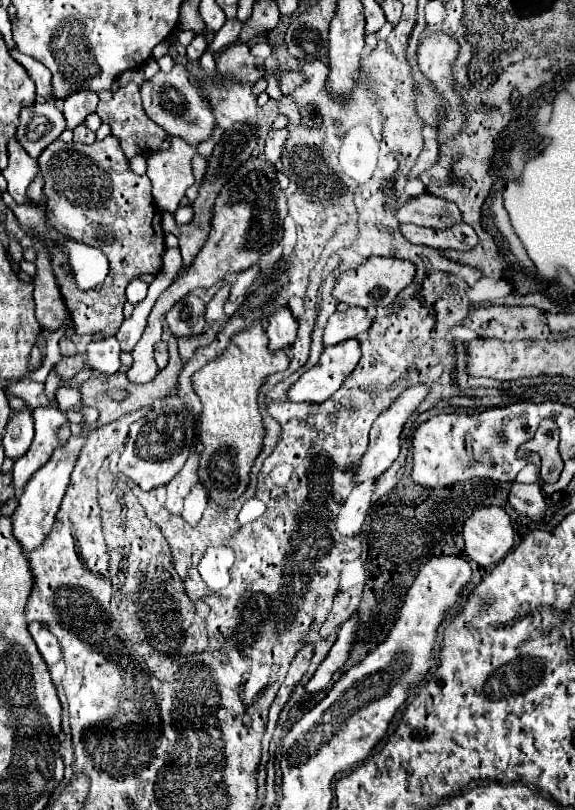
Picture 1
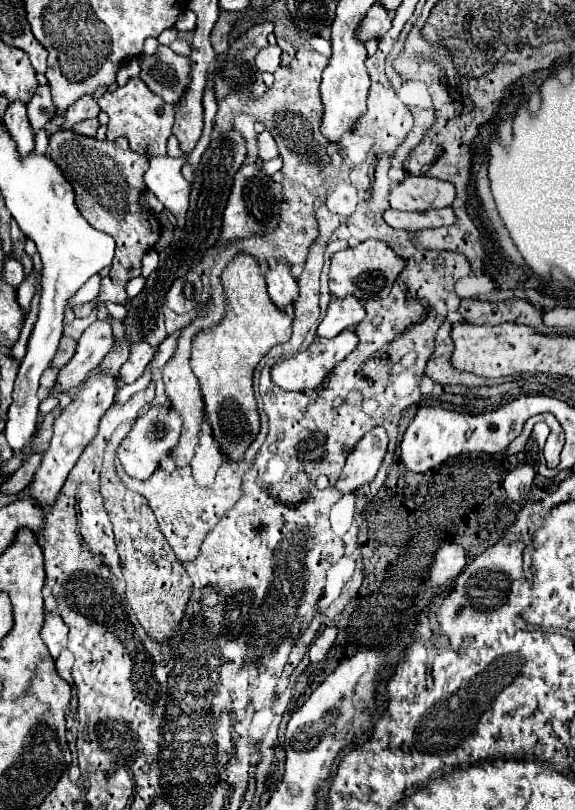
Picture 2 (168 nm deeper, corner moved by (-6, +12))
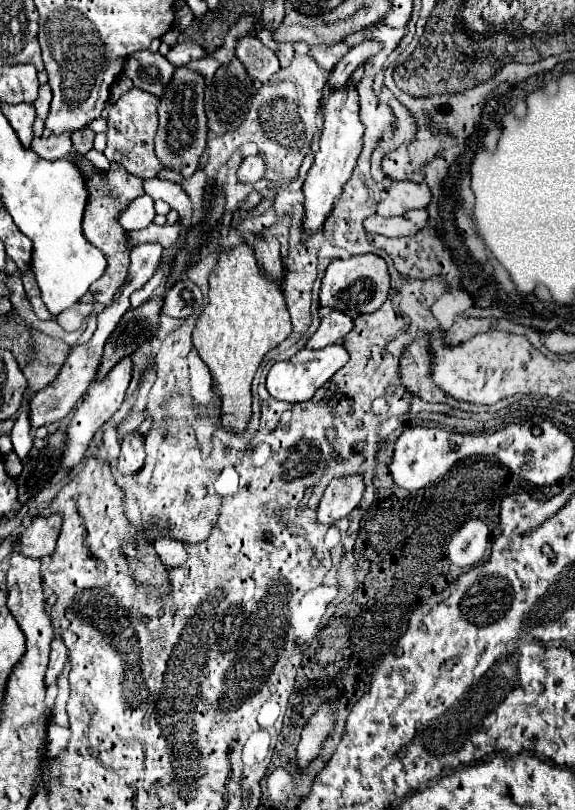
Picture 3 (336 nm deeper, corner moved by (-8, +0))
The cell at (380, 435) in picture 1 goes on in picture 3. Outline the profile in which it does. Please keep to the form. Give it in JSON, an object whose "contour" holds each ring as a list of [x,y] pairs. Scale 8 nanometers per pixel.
{"contour":[[[363,474],[335,478],[331,482],[331,486],[327,486],[327,490],[317,506],[319,522],[335,524],[339,518],[351,514],[351,510],[359,504],[363,494],[365,494]]]}

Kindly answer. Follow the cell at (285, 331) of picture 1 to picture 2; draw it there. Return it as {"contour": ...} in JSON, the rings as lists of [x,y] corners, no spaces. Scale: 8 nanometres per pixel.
{"contour":[[[283,258],[275,260],[265,272],[265,280],[267,280],[267,290],[269,290],[271,300],[279,308],[291,310],[293,298],[297,298],[297,282],[289,274],[289,264]]]}

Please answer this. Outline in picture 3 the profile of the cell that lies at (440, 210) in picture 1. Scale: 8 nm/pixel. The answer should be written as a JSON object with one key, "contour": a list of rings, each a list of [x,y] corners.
{"contour":[[[391,182],[383,200],[377,206],[379,216],[403,216],[407,210],[427,208],[431,204],[431,190],[427,184]]]}

